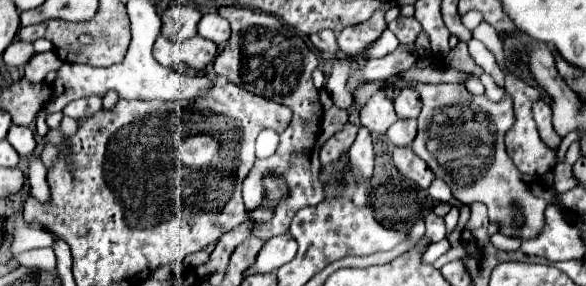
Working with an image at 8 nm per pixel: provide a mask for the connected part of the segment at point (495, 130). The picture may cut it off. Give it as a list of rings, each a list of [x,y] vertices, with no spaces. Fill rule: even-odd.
[[[441,83],[441,85],[415,85],[415,91],[419,91],[421,95],[421,103],[423,103],[423,111],[419,115],[419,131],[417,137],[413,141],[413,151],[429,165],[429,169],[435,173],[437,179],[443,179],[451,191],[453,197],[463,203],[463,205],[471,205],[475,201],[481,201],[489,207],[489,219],[491,221],[499,221],[501,223],[501,233],[505,235],[513,235],[517,233],[521,239],[531,239],[537,237],[545,225],[545,205],[547,203],[555,203],[555,189],[545,189],[541,187],[541,183],[537,183],[535,177],[527,177],[521,175],[521,171],[517,171],[517,167],[511,163],[509,155],[505,153],[505,131],[513,125],[513,101],[507,95],[501,103],[491,103],[485,95],[481,95],[479,99],[473,99],[463,85],[459,83]],[[519,203],[521,207],[521,215],[523,215],[523,225],[521,229],[513,229],[513,205]]]

